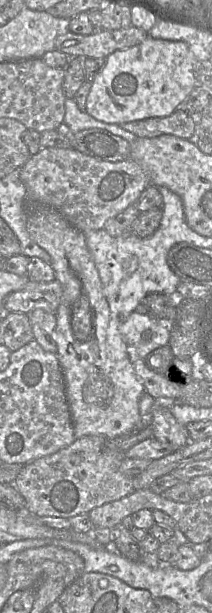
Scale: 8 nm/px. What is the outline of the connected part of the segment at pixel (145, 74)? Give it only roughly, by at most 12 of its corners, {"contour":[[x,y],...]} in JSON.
{"contour":[[186,42],[105,58],[86,112],[118,125],[167,117],[196,87]]}

